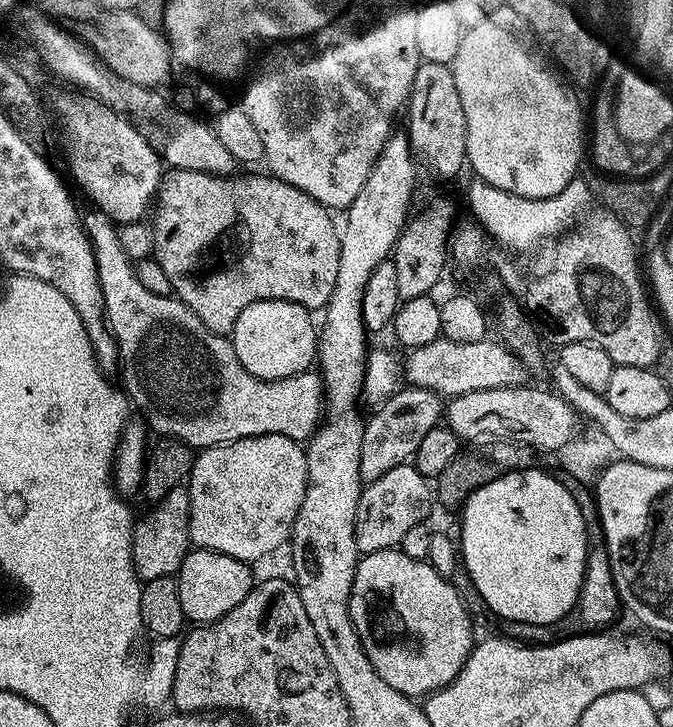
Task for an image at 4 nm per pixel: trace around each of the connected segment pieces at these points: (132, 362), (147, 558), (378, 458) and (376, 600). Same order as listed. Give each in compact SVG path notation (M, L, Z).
M100 211L90 212L88 217L83 217L82 223L92 241L92 253L96 255L104 295L104 314L120 347L124 372L122 388L135 411L137 408L145 416L147 427L153 433L156 431L157 437L180 440L193 450L213 448L251 436L285 436L297 442L307 441L322 420L322 381L319 375L309 370L281 380L259 380L250 374L246 366L238 362L238 354L228 336L211 332L190 306L176 299L175 295L159 296L151 292L132 273L134 264L118 242L117 225Z
M181 486L170 490L170 494L166 494L153 508L156 509L149 516L144 516L141 520L139 517L135 521L132 530L132 565L136 568L136 575L144 582L163 576L175 577L190 551L190 498L187 487Z
M404 386L375 409L372 417L364 420L364 433L358 471L361 481L371 482L382 478L386 470L407 464L415 457L418 445L430 430L434 430L442 420L442 398L428 388Z
M387 548L361 555L356 562L356 573L348 598L348 614L360 639L370 666L394 690L413 698L427 697L430 692L445 688L460 673L474 647L472 620L456 593L453 581L438 574L427 560L406 558L399 548Z

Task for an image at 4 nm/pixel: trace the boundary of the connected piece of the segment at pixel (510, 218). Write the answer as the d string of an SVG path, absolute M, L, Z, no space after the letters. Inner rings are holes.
M473 179L468 188L468 208L476 215L475 223L489 237L496 239L499 246L510 246L516 254L528 252L539 244L555 241L574 228L577 222L589 211L590 184L586 179L571 180L558 194L550 198L526 198L507 193L488 185L484 180Z

